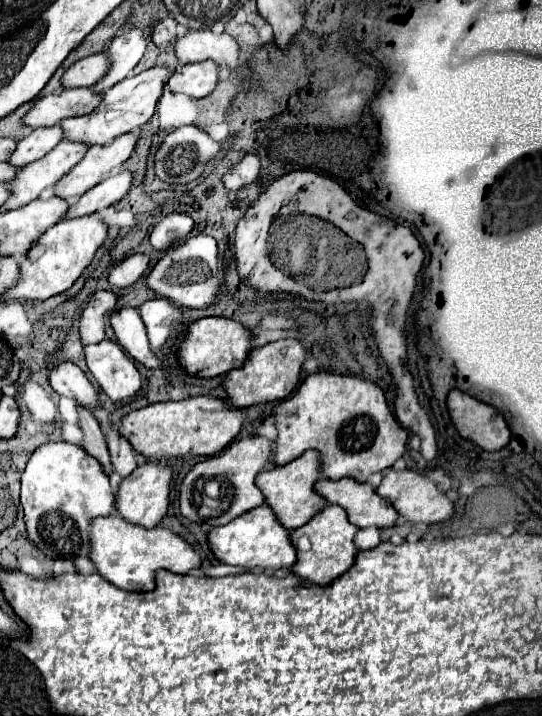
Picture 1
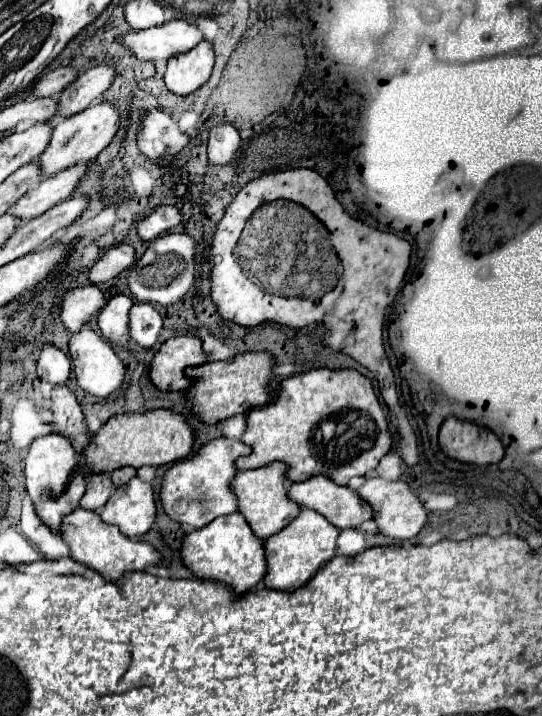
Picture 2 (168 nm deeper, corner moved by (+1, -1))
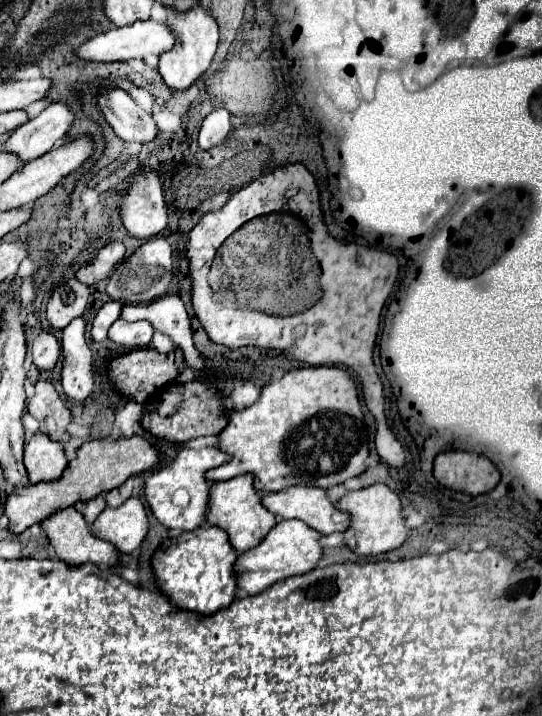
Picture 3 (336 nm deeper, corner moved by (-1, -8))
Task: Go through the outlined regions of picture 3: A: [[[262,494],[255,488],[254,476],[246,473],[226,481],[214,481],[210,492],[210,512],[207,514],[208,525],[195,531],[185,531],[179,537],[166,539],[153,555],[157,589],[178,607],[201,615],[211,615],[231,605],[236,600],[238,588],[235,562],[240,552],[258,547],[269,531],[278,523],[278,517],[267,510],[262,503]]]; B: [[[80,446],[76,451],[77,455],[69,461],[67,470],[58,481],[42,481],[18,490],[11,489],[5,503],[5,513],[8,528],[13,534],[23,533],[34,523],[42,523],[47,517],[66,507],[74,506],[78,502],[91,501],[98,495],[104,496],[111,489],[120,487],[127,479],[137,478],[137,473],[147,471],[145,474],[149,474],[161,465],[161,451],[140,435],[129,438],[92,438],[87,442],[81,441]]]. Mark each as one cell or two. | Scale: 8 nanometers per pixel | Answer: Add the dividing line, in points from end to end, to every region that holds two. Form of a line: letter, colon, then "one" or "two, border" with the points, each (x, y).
A: two, border (208, 525), (215, 524), (220, 526), (228, 535), (229, 542), (239, 552)
B: one

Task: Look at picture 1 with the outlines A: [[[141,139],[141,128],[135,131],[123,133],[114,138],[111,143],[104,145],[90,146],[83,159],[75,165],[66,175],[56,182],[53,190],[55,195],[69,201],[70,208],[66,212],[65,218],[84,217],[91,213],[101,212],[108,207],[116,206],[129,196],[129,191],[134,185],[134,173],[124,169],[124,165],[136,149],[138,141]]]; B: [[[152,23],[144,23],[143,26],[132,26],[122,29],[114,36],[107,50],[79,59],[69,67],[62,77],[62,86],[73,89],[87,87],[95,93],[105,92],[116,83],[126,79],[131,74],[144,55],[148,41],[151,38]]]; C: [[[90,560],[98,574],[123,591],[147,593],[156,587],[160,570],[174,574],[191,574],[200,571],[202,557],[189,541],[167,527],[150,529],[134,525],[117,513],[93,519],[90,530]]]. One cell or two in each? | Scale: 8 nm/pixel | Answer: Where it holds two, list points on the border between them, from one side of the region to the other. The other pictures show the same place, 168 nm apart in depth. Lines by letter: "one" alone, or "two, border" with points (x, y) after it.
A: two, border (123, 169), (103, 178), (71, 204)
B: two, border (107, 50), (106, 53), (110, 60), (110, 67), (106, 74), (91, 88)
C: one

